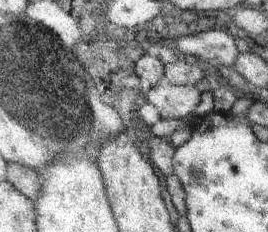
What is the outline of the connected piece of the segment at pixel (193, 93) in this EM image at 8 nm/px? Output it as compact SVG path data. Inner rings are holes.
M164 81L147 90L145 97L158 108L162 118L181 120L194 115L195 107L201 100L201 92L195 86Z

